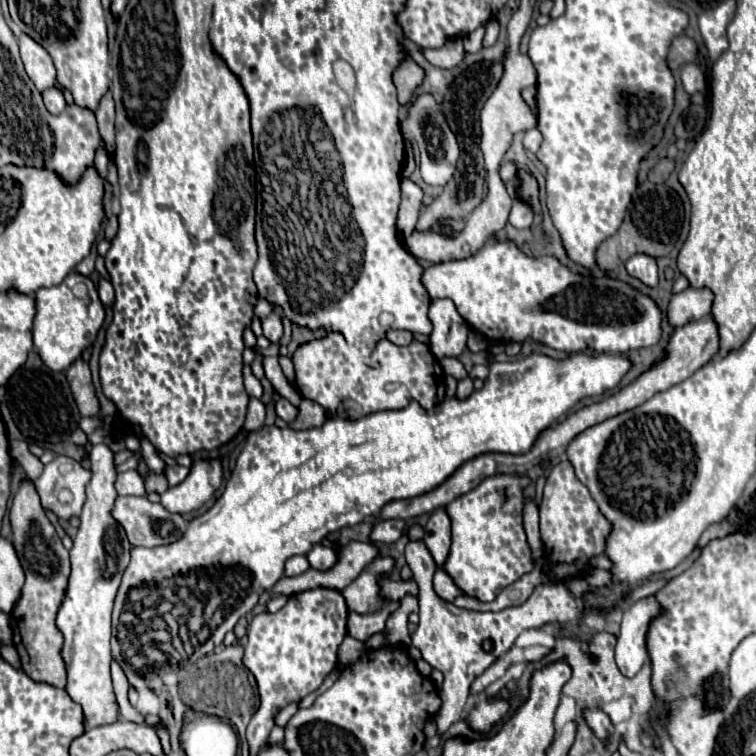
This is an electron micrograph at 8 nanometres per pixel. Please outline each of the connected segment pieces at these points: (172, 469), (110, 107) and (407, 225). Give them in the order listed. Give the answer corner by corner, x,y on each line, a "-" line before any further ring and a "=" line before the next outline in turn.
166,466
164,468
164,476
166,476
166,480
168,480
168,484
170,486
176,486
176,484
180,484
184,478
186,478
186,474
188,474
188,468
184,468
184,466
=
108,90
108,94
104,94
104,98
100,100
100,106
96,110
96,118
98,118
98,128
100,128
100,136
106,142
106,151
110,158
111,153
115,150
115,103
=
402,180
400,190
402,190
402,200
400,200
400,208
398,208
396,234
404,240
404,238
408,238
408,234
412,234
412,230
416,226
420,206
422,206
422,190
412,180

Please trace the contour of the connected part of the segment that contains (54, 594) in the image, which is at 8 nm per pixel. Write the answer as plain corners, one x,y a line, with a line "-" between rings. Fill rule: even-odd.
28,476
22,480
18,492
14,494
14,500
10,506
10,526
12,526
12,544
16,548
16,554
26,574
22,596
10,614
14,646
18,650
24,672
34,682
48,682
50,686
64,688
66,670
60,658
62,634
58,632
54,620
68,584
70,560
68,560
68,550
62,546
54,526
46,518
44,508
40,506
40,498
36,494
34,482

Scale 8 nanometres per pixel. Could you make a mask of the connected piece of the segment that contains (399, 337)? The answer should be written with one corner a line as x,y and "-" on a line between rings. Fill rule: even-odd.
388,330
386,338
398,346
406,346
410,340
412,340
412,332
406,332
406,330

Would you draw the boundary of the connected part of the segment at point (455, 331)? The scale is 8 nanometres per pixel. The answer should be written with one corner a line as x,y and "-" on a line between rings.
432,300
428,318
432,322
430,332
430,350
432,354
442,358
456,358
466,350
468,324
458,314
452,300

